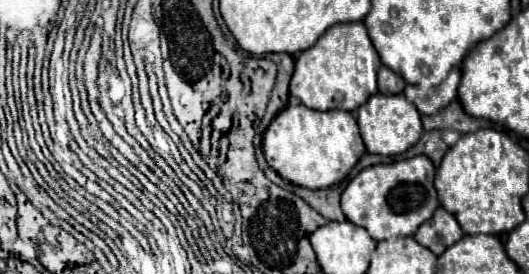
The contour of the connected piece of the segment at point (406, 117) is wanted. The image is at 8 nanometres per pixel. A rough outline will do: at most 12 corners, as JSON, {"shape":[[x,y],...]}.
{"shape":[[374,95],[356,121],[368,153],[402,155],[422,135],[404,95]]}

